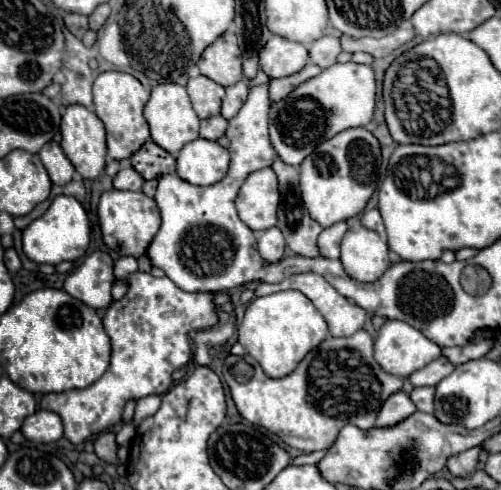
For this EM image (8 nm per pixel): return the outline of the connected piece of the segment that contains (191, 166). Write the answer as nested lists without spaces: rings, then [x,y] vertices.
[[[196,139],[186,143],[176,157],[176,175],[192,185],[214,185],[228,171],[230,155],[216,141]]]

